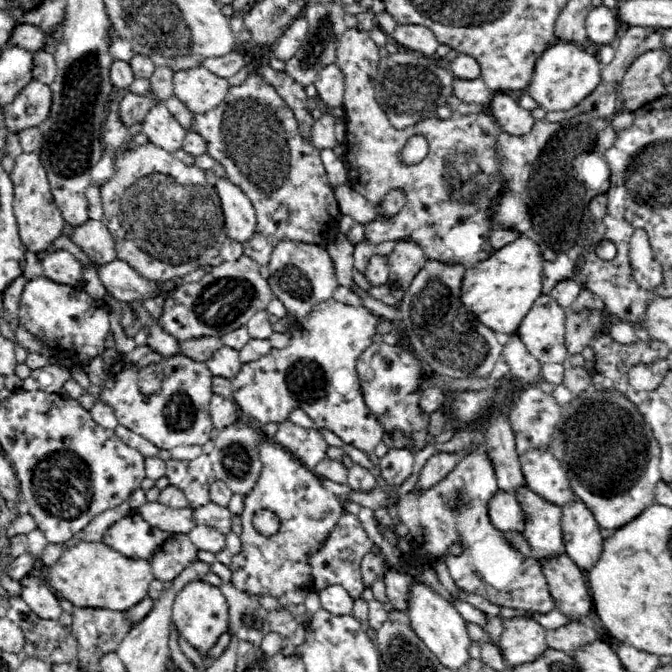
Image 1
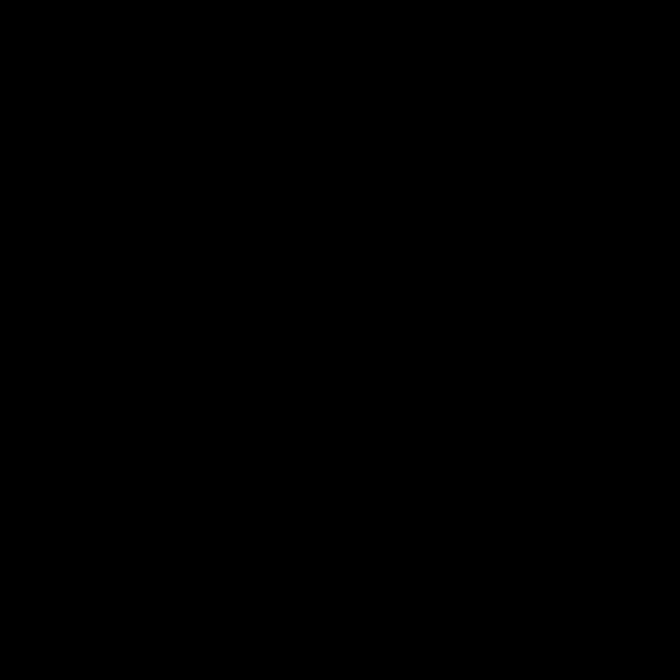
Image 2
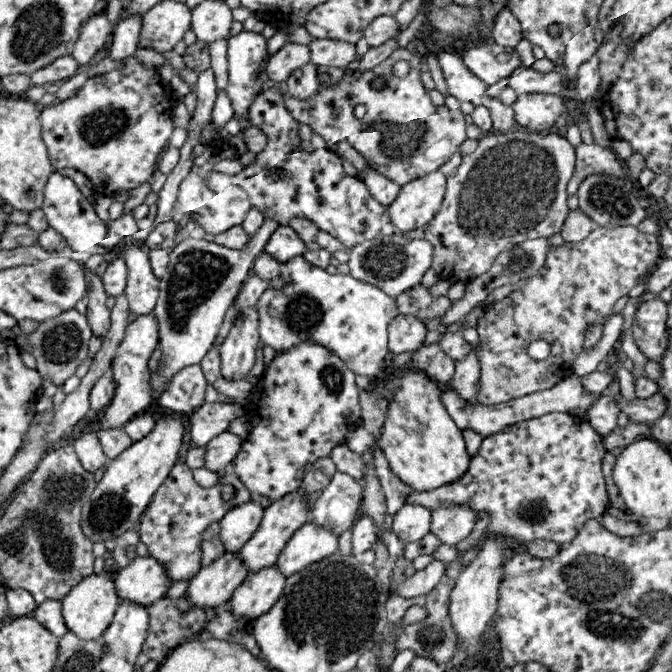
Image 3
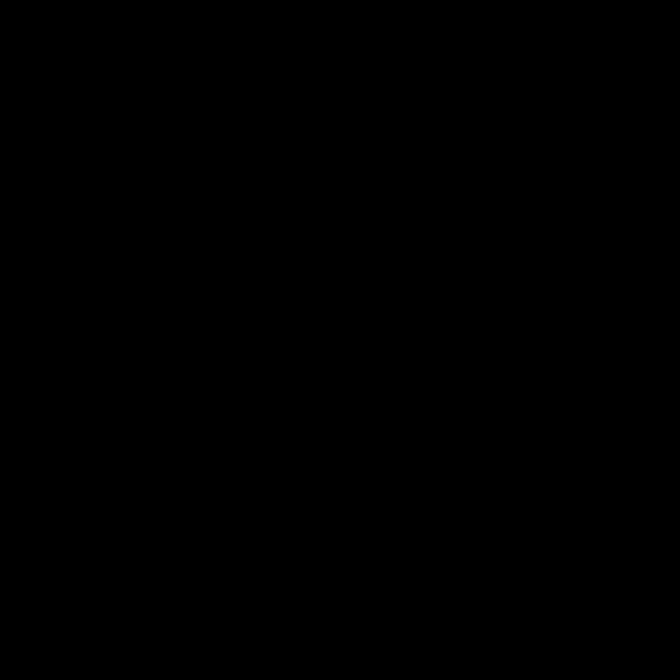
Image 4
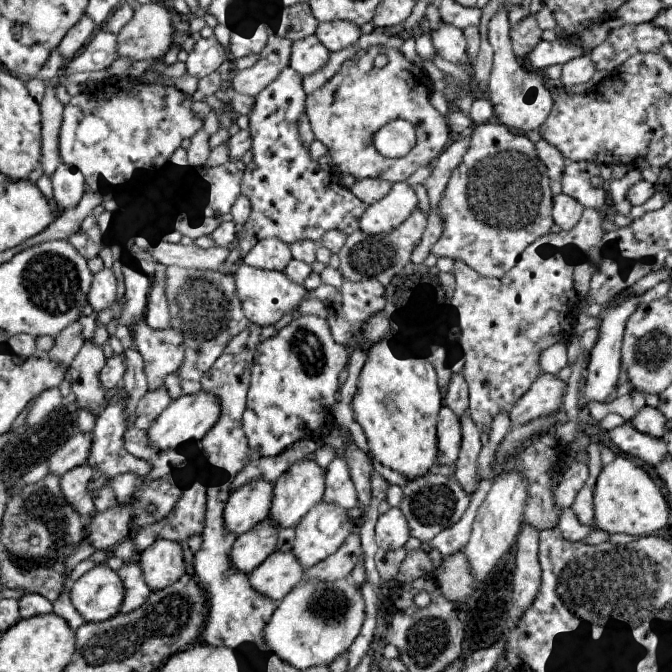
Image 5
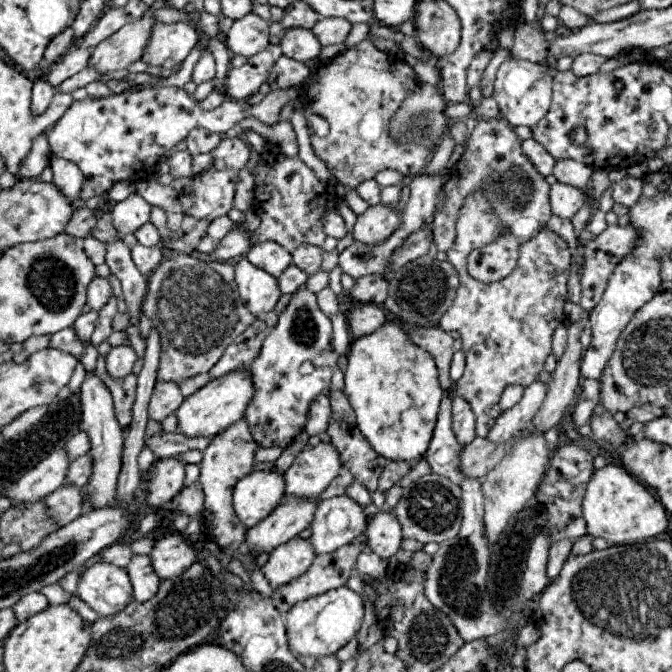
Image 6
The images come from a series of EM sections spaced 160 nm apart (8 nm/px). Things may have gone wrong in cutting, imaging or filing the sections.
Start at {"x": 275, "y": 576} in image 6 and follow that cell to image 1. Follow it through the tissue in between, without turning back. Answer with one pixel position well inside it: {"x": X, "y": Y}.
{"x": 583, "y": 542}

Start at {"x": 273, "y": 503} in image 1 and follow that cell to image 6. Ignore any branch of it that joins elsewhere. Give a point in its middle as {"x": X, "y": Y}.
{"x": 48, "y": 475}

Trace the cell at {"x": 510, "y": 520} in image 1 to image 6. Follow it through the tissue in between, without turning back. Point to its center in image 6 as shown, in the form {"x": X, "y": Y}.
{"x": 257, "y": 493}

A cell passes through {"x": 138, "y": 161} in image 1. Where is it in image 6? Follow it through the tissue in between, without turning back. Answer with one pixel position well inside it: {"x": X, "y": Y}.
{"x": 356, "y": 93}

